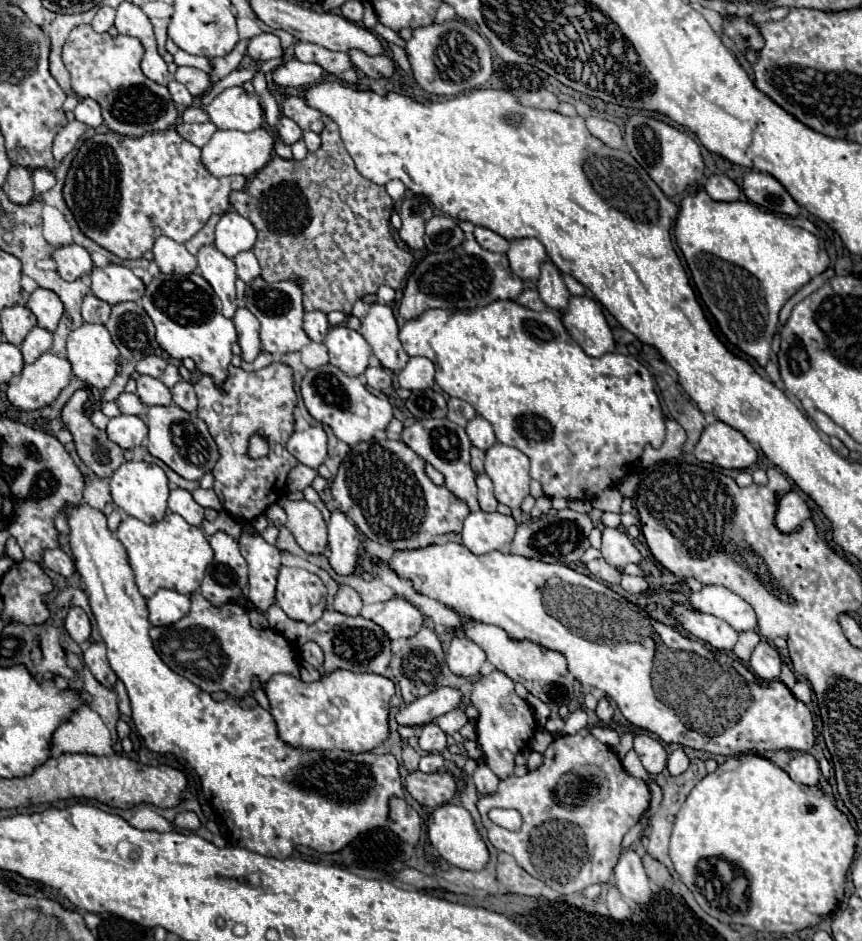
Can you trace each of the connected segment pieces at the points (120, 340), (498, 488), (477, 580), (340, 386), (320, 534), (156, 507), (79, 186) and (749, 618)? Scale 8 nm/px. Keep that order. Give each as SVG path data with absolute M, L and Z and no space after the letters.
M120 302L120 304L112 306L112 314L110 314L110 320L106 322L106 328L108 328L114 344L120 350L120 358L118 358L118 374L116 374L114 382L102 392L102 402L116 400L124 392L124 386L126 386L128 378L132 376L136 362L140 362L144 356L158 352L158 342L154 336L154 332L156 332L154 324L152 324L150 316L146 314L146 310L142 306L138 306L136 302Z
M496 442L486 450L486 474L494 482L494 496L498 502L518 508L528 496L530 460L514 446Z
M456 542L400 550L394 552L388 562L380 560L374 564L410 580L418 594L442 602L464 618L500 626L512 640L530 640L564 654L568 670L576 680L606 692L618 704L626 720L638 728L654 732L664 742L676 742L722 756L736 756L750 750L756 750L756 754L762 750L808 752L814 746L812 714L804 702L794 698L786 684L780 680L756 680L738 658L732 658L732 654L710 650L700 640L688 638L678 630L656 622L642 608L628 602L606 584L564 564L548 564L502 552L476 556L464 544Z
M332 364L308 370L302 380L300 392L308 412L322 424L328 424L334 430L336 438L346 442L348 446L374 438L374 434L386 430L390 420L394 418L388 398L378 398L370 394L360 378L350 378Z
M282 496L278 504L288 516L286 528L294 534L296 542L310 554L324 554L328 534L320 510L306 500L290 500L288 496Z
M124 462L116 472L114 476L110 478L110 492L112 492L112 500L114 504L124 510L126 514L142 520L144 524L154 524L158 520L164 518L168 506L166 506L166 500L168 500L168 494L170 494L170 488L168 488L168 478L164 474L164 470L158 466L158 464L146 464L146 462Z
M176 128L144 134L140 138L124 138L122 134L108 132L84 140L78 148L66 174L64 200L84 236L118 258L142 258L146 250L152 250L158 236L168 236L176 242L188 242L196 232L202 230L212 214L224 214L228 210L230 192L242 190L244 184L244 176L212 176L200 160L200 148L180 138Z
M704 586L700 592L690 596L690 604L698 612L712 614L728 622L736 632L756 628L756 612L752 606L724 586Z

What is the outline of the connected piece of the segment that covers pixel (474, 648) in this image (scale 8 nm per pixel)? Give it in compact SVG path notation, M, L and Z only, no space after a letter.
M454 636L446 654L448 668L458 676L476 676L480 674L482 664L486 662L484 650L466 636Z

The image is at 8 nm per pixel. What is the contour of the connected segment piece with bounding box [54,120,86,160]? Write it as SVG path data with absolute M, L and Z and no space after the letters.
M78 120L68 122L68 124L56 134L56 138L54 138L54 158L56 158L56 160L62 160L62 158L74 148L74 144L76 144L78 138L84 134L84 130L86 130L86 126L84 126L82 122L78 122Z

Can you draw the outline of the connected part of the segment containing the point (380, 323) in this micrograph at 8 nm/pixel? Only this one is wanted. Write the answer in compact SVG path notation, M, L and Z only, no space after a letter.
M374 302L370 306L368 314L362 320L360 334L372 346L374 356L382 362L384 368L396 372L406 366L408 354L402 348L402 342L398 338L398 324L388 304Z

